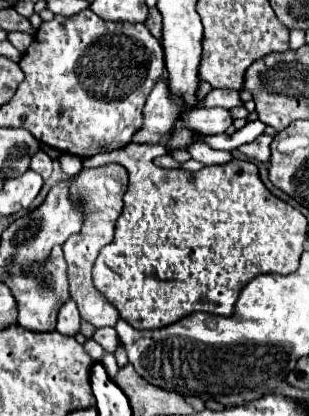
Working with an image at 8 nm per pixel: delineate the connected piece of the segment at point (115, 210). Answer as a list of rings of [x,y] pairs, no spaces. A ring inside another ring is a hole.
[[[111,163],[108,166],[98,168],[82,168],[76,176],[70,178],[70,194],[72,200],[80,206],[82,210],[82,230],[66,240],[64,248],[64,258],[68,262],[68,280],[70,280],[70,296],[78,304],[80,316],[94,324],[96,328],[100,326],[114,326],[118,316],[118,310],[94,288],[92,282],[92,268],[98,252],[102,246],[112,242],[114,236],[114,224],[122,212],[122,196],[128,186],[127,170],[120,164]]]

